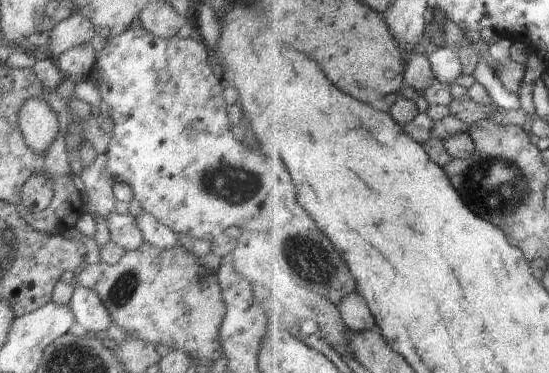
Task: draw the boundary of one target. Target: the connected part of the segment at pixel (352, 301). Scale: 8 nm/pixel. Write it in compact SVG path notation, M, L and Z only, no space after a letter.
M360 291L346 295L339 308L345 322L354 331L368 331L378 326L375 313Z

